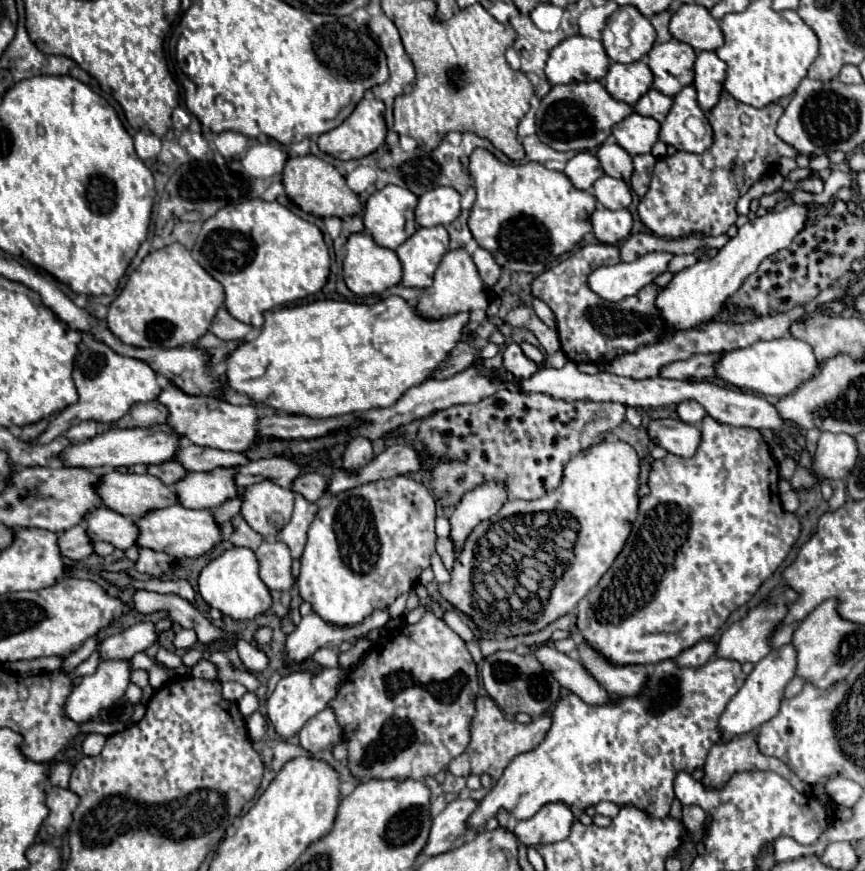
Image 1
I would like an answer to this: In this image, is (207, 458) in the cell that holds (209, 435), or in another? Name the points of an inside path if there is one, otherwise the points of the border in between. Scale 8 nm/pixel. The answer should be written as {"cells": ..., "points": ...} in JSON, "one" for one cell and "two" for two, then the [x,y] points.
{"cells":"two","points":[[184,441],[192,442],[196,445],[201,445],[204,447],[221,449],[224,451],[245,453]]}

